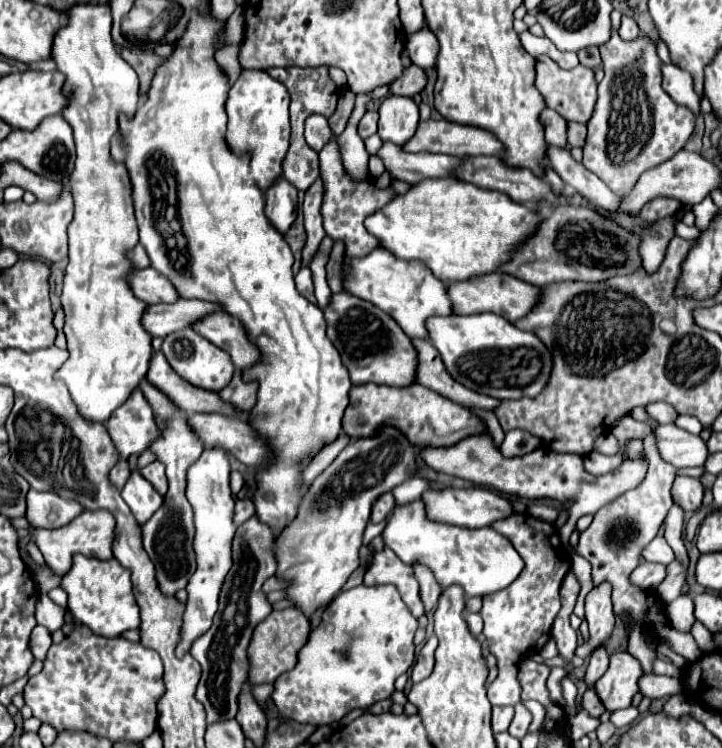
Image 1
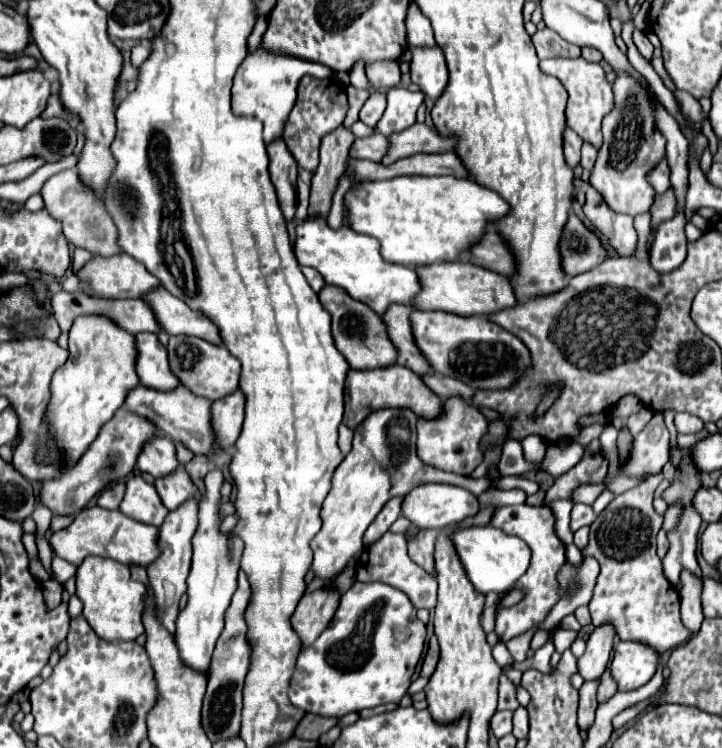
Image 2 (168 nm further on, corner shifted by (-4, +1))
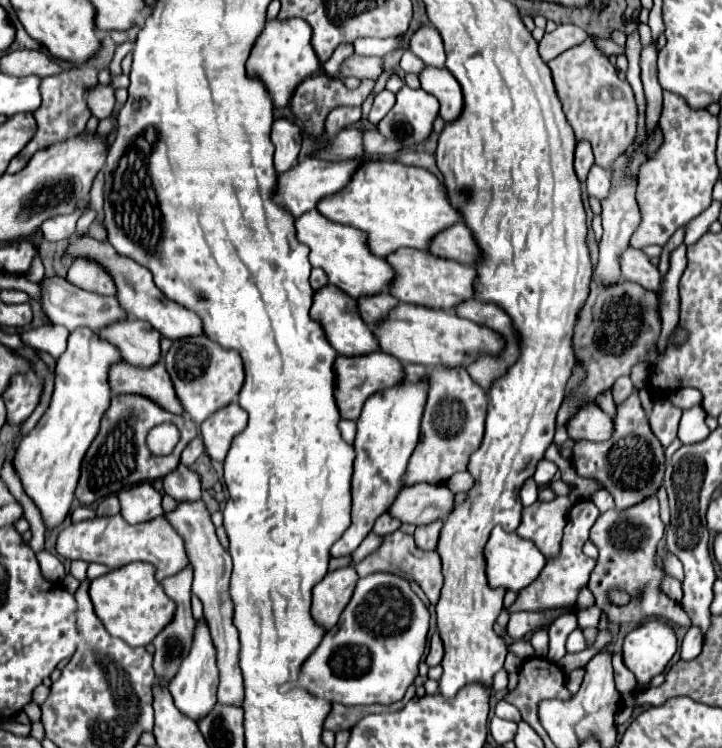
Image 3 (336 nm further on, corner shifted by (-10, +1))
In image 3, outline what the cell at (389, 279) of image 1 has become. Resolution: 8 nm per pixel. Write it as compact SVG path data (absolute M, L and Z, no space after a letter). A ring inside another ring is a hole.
M310 210L304 216L296 218L296 232L300 242L310 248L310 264L322 268L328 276L328 282L338 286L352 298L376 296L380 292L386 292L396 276L394 268L386 260L370 252L368 236L364 232L360 232L358 228L336 224L322 216L318 210Z

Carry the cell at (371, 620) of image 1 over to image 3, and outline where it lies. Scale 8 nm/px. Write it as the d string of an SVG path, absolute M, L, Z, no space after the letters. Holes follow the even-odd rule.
M386 572L360 578L336 630L326 634L302 664L302 688L312 696L346 706L388 706L402 700L408 686L412 686L418 676L418 664L426 648L428 622L428 608L406 580Z

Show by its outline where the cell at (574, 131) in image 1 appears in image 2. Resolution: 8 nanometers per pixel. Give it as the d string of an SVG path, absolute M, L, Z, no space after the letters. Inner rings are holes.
M584 144L582 146L582 168L584 170L592 170L592 166L594 166L594 162L596 162L596 156L598 156L598 152L596 152L596 148L592 148L590 144Z

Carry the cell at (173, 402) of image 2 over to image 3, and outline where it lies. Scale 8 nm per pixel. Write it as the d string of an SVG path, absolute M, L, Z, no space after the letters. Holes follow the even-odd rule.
M126 362L114 364L110 368L110 388L112 394L146 396L166 412L184 414L182 404L178 404L178 396L174 396L174 384L170 384L170 374L166 372L162 362L152 368L134 368Z

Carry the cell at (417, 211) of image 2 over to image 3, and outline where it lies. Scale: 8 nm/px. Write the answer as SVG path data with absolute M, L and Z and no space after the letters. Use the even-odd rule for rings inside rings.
M370 160L362 164L342 192L320 200L318 210L328 220L366 232L370 250L382 258L398 248L428 250L430 240L438 232L462 220L462 212L450 204L446 186L432 172L394 160Z

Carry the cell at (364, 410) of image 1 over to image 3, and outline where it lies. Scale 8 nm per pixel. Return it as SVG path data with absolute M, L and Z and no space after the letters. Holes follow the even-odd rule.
M372 352L368 356L354 356L354 358L338 356L338 360L334 362L334 372L336 372L334 396L336 396L338 408L342 412L342 418L348 418L348 420L358 420L358 416L362 412L362 404L374 392L394 388L394 386L402 384L406 378L404 364L400 360L394 360L394 356L384 354L384 352Z

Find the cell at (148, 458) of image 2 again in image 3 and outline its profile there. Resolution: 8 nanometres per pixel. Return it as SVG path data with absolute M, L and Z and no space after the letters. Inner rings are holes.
M180 464L174 472L166 474L162 478L162 484L164 484L164 492L170 494L176 502L202 498L198 474L194 470L190 470L188 466L184 466L184 464Z

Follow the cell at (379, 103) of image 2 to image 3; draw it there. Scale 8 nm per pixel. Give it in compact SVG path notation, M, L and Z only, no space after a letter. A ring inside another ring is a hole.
M382 90L382 92L374 98L374 104L372 104L372 110L370 110L368 120L370 120L372 124L378 124L378 122L390 112L392 106L394 106L394 94L388 92L388 90Z

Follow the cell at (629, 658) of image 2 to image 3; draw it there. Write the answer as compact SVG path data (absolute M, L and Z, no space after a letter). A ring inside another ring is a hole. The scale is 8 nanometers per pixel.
M646 620L640 626L636 626L626 638L624 638L624 664L626 668L630 668L630 672L636 676L636 682L640 686L646 686L654 676L662 674L666 664L670 662L670 658L674 656L678 644L676 644L676 636L674 636L674 628L672 624L664 622L664 620Z

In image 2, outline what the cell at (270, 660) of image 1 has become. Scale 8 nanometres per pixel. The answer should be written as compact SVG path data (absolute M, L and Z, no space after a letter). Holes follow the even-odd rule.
M318 588L302 596L292 616L292 626L298 632L302 646L310 646L326 630L338 604L340 592L336 588Z

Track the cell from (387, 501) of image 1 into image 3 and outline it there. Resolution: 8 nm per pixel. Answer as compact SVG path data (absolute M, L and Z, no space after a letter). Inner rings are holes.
M388 512L386 514L382 514L378 520L376 520L376 524L374 524L374 534L378 534L378 536L386 536L386 534L392 534L394 530L398 530L400 528L400 520L394 520L394 516L390 516Z

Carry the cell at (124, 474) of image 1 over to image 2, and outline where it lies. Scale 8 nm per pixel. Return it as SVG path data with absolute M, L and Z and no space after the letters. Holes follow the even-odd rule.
M116 482L116 484L110 484L108 488L104 488L104 492L100 492L96 504L100 508L106 508L106 510L116 510L120 506L120 500L124 496L124 482Z

